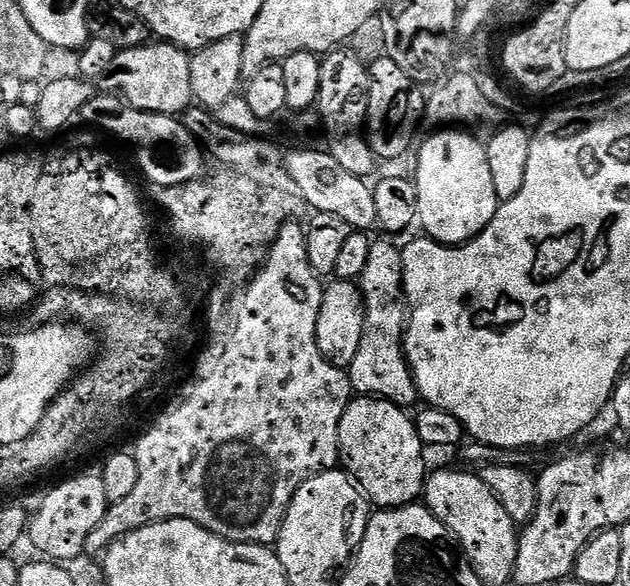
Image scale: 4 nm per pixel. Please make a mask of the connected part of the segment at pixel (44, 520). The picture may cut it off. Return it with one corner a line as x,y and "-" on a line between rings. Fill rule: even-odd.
96,472
81,473
78,477
69,477
66,481
59,482
42,499
41,506
37,510
32,510
27,526
27,541
30,541
41,552
38,554
42,558
58,563
70,563
69,561
73,561
77,556
82,556
85,553
87,535
91,535
91,531
95,531
95,527
99,527
99,523
103,523
109,506
107,491
103,488
103,479

